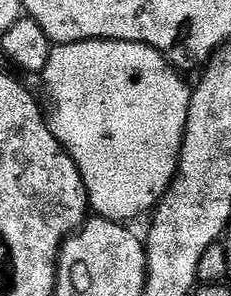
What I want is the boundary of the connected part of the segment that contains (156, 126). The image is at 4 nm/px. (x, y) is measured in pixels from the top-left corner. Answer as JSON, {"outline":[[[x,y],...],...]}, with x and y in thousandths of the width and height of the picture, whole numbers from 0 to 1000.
{"outline":[[[294,142],[221,166],[208,230],[173,253],[234,341],[234,389],[221,382],[208,399],[216,439],[312,527],[372,625],[390,709],[420,733],[563,757],[610,723],[645,726],[753,618],[831,314],[753,236],[766,233],[714,182],[602,142]]]}

